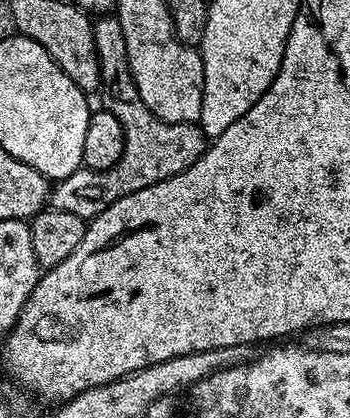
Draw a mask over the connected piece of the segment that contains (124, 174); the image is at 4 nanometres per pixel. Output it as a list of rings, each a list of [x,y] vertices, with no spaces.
[[[102,16],[94,22],[94,43],[100,66],[101,105],[108,112],[112,112],[112,116],[116,116],[116,120],[120,120],[124,128],[124,152],[112,168],[83,168],[72,176],[55,181],[48,199],[53,209],[72,212],[72,216],[80,216],[84,220],[95,218],[97,214],[104,212],[104,208],[132,192],[140,192],[140,188],[160,184],[184,172],[192,164],[196,164],[196,160],[200,160],[200,156],[208,148],[208,139],[201,126],[160,120],[148,109],[144,100],[140,100],[128,69],[124,32],[117,17]]]

